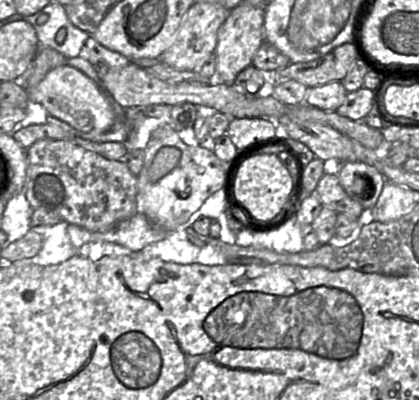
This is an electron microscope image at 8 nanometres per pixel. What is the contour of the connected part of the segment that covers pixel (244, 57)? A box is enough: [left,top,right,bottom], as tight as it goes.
[216,2,265,85]

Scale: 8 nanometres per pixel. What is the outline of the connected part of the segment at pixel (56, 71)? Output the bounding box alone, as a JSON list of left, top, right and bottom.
[26,65,116,134]

